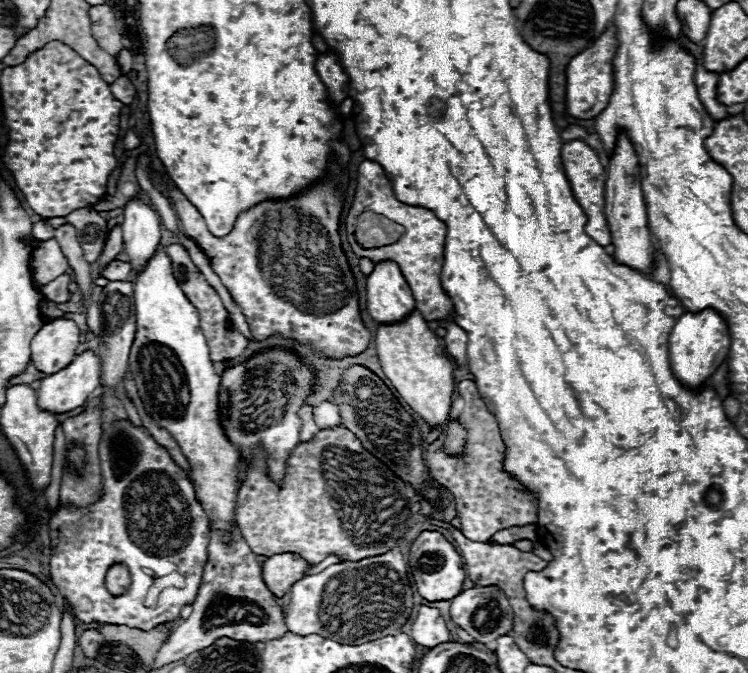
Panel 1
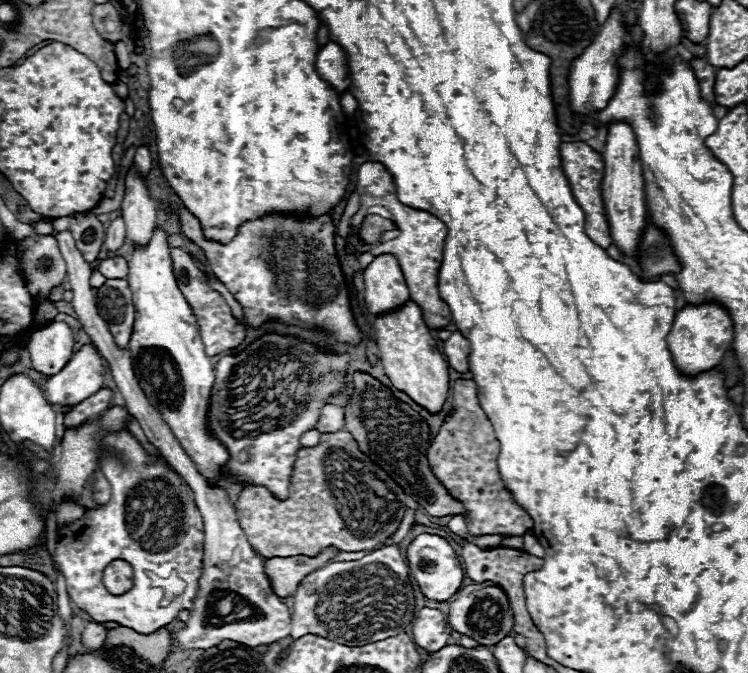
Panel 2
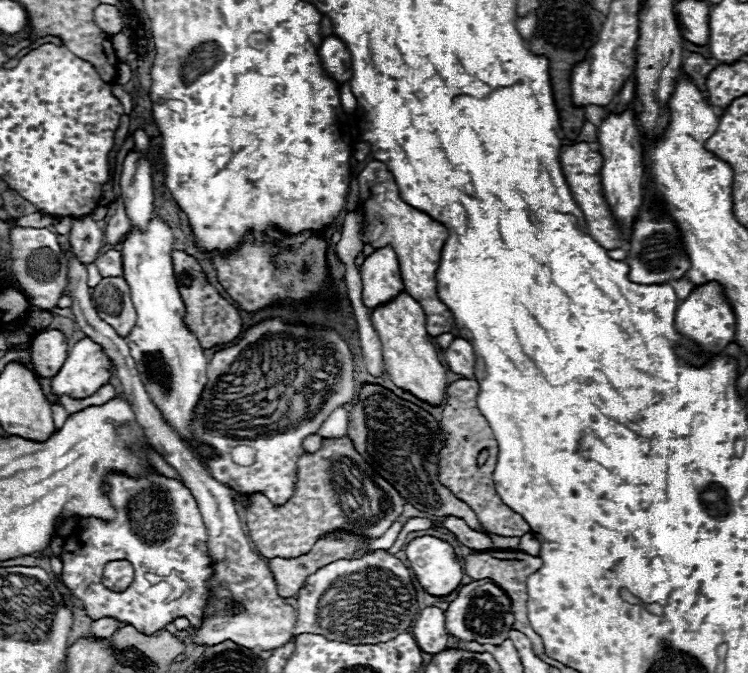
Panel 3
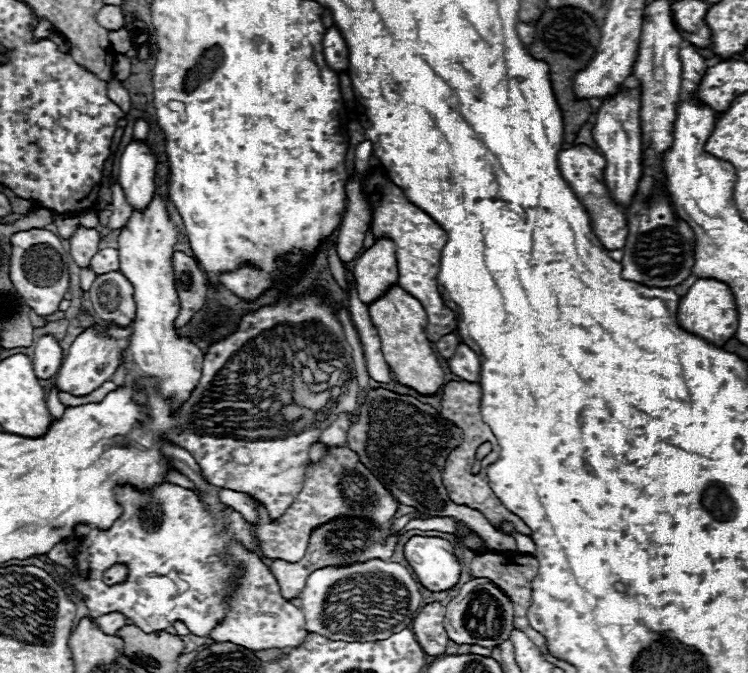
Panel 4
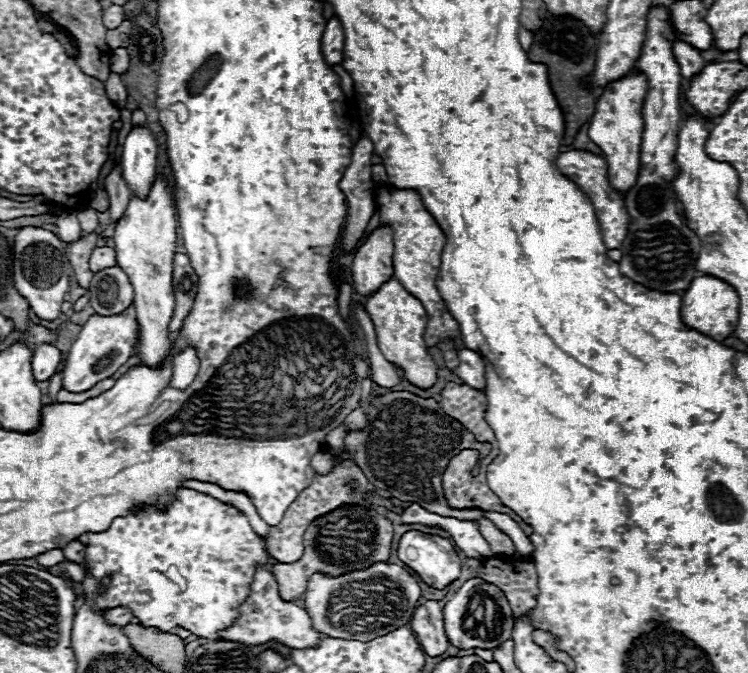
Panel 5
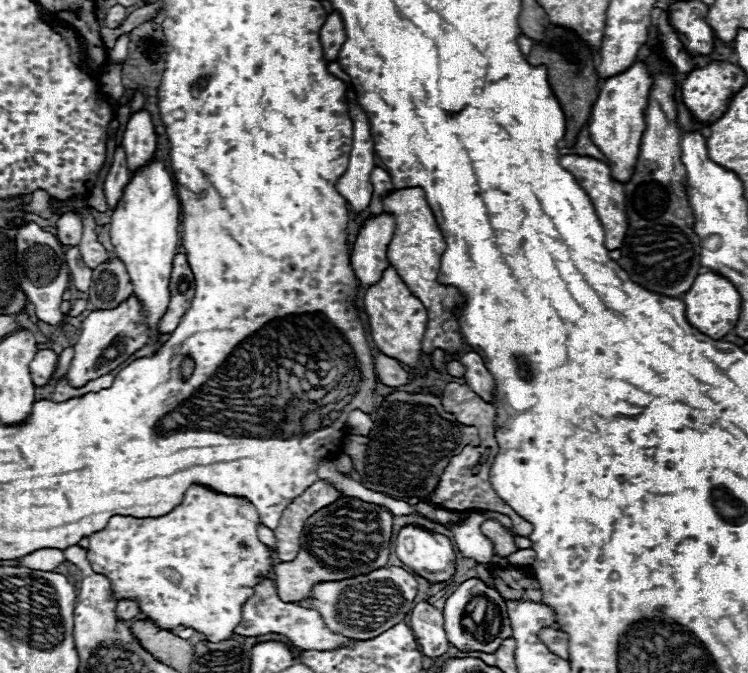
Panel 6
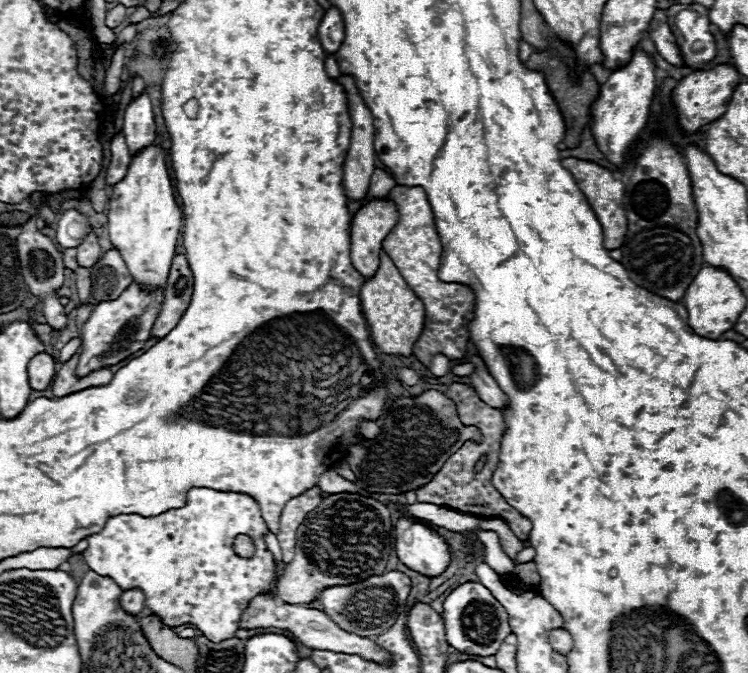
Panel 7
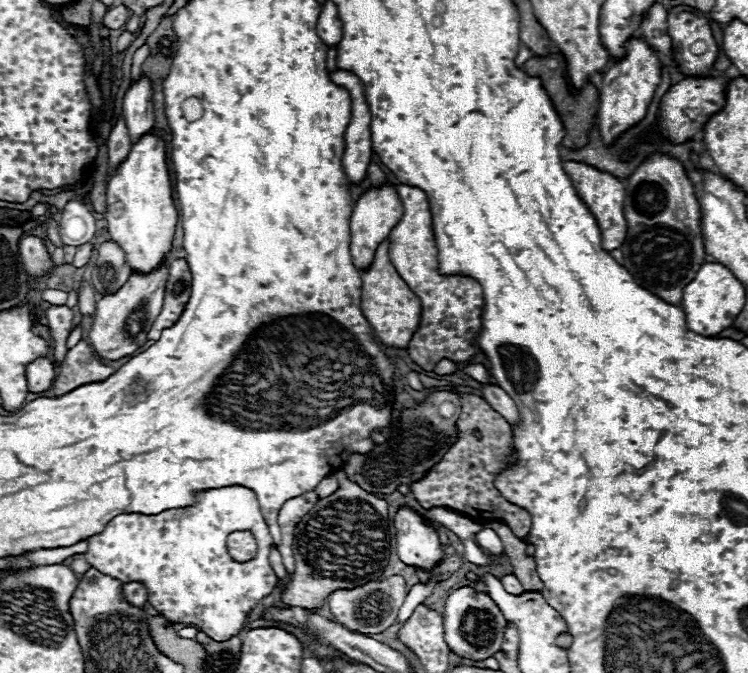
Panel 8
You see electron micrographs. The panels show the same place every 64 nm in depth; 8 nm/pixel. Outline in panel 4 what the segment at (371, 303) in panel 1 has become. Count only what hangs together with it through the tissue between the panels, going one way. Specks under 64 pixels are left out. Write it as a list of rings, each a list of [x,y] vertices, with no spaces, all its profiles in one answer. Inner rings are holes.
[[[382,238],[370,250],[362,252],[354,262],[354,278],[358,284],[358,296],[364,304],[378,300],[386,290],[390,290],[390,286],[398,284],[394,242]]]

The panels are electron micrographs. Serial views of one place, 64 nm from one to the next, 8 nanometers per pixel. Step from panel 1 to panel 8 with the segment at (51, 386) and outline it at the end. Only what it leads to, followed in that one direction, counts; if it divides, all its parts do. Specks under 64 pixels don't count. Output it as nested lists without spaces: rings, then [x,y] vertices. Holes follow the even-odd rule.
[[[168,264],[150,274],[132,272],[128,282],[116,294],[104,296],[102,300],[96,302],[92,328],[88,332],[88,344],[98,360],[106,362],[120,360],[136,352],[148,340],[148,330],[152,328],[156,316],[162,312],[166,280],[168,280]]]

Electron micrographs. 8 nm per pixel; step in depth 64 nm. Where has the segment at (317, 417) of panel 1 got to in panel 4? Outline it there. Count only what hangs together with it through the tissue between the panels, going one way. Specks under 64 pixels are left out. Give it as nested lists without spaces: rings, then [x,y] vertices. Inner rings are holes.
[[[340,414],[338,420],[334,420],[334,424],[330,424],[326,430],[322,430],[322,436],[320,436],[320,442],[326,444],[326,446],[342,446],[346,444],[346,432],[348,432],[348,426],[350,426],[350,420],[348,420],[350,414]]]

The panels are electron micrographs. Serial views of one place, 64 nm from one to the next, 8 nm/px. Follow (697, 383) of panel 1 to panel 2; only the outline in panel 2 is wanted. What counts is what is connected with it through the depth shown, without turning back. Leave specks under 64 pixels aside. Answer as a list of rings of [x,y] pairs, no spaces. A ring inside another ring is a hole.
[[[714,302],[700,304],[700,306],[684,306],[676,314],[674,326],[668,334],[668,348],[672,360],[676,368],[686,376],[696,376],[700,372],[718,366],[724,352],[730,348],[730,344],[732,344],[732,320],[728,312]]]

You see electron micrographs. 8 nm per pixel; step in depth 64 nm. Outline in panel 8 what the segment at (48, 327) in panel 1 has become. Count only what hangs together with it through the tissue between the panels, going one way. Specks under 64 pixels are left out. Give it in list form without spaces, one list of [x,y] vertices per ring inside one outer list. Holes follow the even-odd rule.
[[[36,358],[26,366],[26,380],[30,392],[44,392],[50,390],[56,378],[56,366],[50,358]]]

